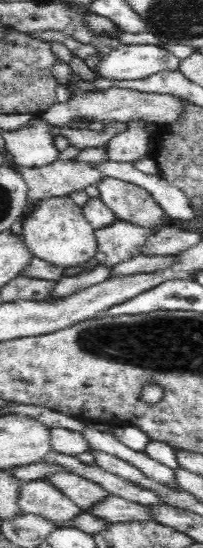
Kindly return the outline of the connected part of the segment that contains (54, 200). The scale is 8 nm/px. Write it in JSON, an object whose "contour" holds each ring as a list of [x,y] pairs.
{"contour":[[[70,195],[40,199],[26,212],[22,229],[32,255],[61,267],[78,266],[95,258],[97,253],[96,230],[86,220],[83,209]]]}

